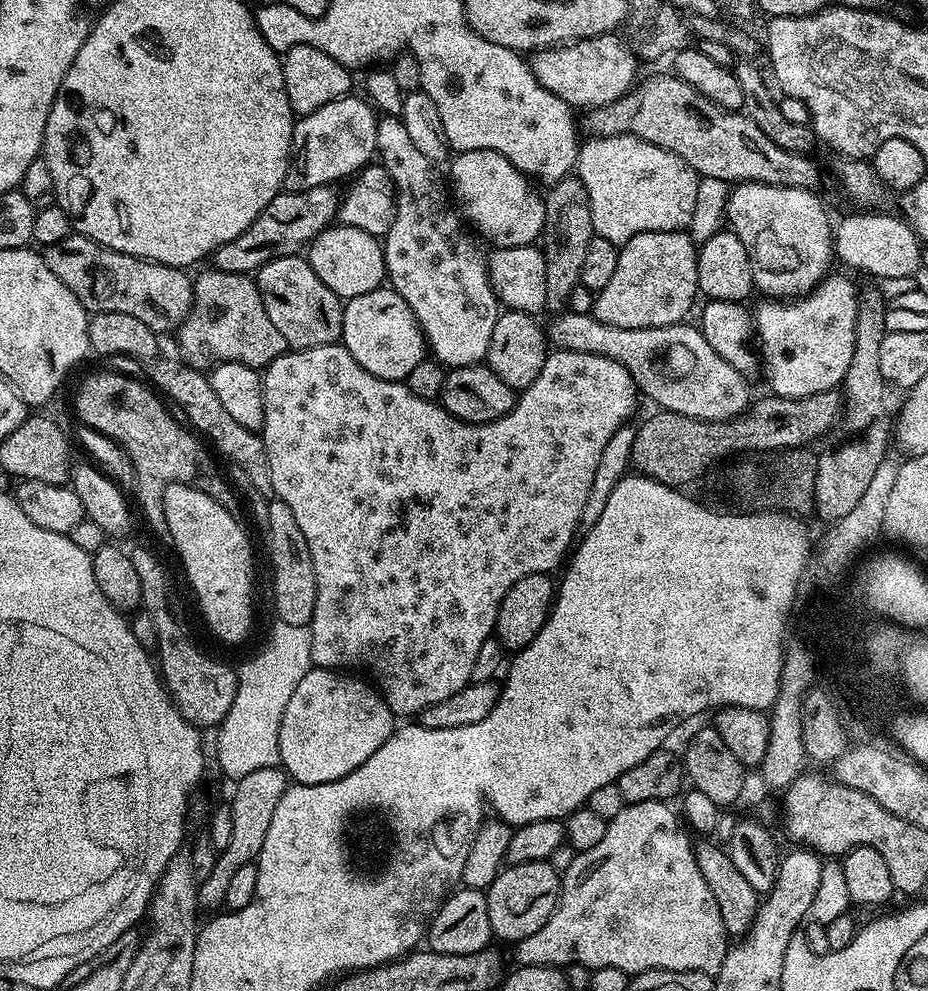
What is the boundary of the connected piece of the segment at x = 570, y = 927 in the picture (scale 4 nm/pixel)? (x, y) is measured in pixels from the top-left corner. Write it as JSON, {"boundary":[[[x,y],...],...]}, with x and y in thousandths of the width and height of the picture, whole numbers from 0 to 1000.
{"boundary":[[[714,807],[673,811],[672,816],[662,826],[655,828],[655,837],[649,846],[649,850],[644,850],[644,854],[639,854],[637,858],[622,860],[619,870],[614,870],[612,877],[605,883],[603,905],[599,911],[597,922],[593,922],[588,934],[584,934],[584,938],[580,938],[580,942],[571,942],[571,947],[555,950],[555,972],[557,974],[611,975],[614,973],[630,973],[633,977],[637,978],[662,975],[666,979],[678,983],[699,981],[706,977],[722,979],[723,981],[761,981],[764,983],[776,980],[787,956],[787,946],[780,938],[778,922],[774,922],[774,910],[769,910],[769,902],[765,902],[765,894],[761,894],[761,886],[756,886],[756,878],[752,876],[748,848],[745,848],[747,845],[739,839],[734,824],[730,820],[728,824],[720,815],[723,814]]]}

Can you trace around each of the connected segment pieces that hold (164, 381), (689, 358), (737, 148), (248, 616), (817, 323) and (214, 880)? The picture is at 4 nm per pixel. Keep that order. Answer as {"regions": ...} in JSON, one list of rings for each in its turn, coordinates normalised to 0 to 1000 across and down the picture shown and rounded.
{"regions":[[[[169,362],[163,368],[163,370],[165,369],[165,384],[163,383],[163,386],[182,405],[185,403],[198,415],[199,421],[197,420],[197,423],[217,441],[220,439],[244,463],[250,464],[251,470],[272,487],[272,492],[278,499],[284,501],[283,503],[296,502],[297,495],[291,486],[291,470],[287,462],[287,450],[284,449],[283,443],[277,437],[265,434],[265,430],[261,430],[258,426],[252,426],[252,422],[248,422],[248,417],[239,410],[239,406],[235,406],[235,398],[231,398],[231,390],[228,388],[227,382],[221,376],[219,379],[216,376],[219,374],[214,370],[208,369],[197,362],[194,362],[195,364],[171,363]]],[[[615,313],[600,318],[595,328],[589,328],[588,338],[600,352],[610,355],[626,355],[627,357],[640,357],[649,361],[657,361],[666,365],[681,379],[686,393],[694,396],[707,407],[708,413],[717,416],[730,416],[736,420],[742,420],[749,424],[779,424],[788,426],[789,423],[801,421],[808,411],[806,404],[807,384],[798,379],[778,357],[769,354],[769,349],[761,345],[761,341],[754,336],[753,330],[741,328],[741,325],[723,327],[722,329],[709,329],[708,331],[671,331],[670,329],[657,329],[649,325],[640,317],[619,317]]],[[[727,75],[707,77],[669,101],[633,114],[638,137],[686,137],[735,159],[754,178],[786,184],[878,191],[884,182],[877,162],[861,152],[835,146],[803,115],[774,108]]],[[[206,487],[179,490],[177,518],[180,544],[194,560],[225,636],[246,650],[261,649],[272,634],[272,549],[260,526]]],[[[893,277],[884,284],[874,294],[866,295],[865,298],[859,298],[857,301],[828,301],[823,303],[824,307],[819,307],[813,311],[813,339],[817,344],[819,342],[819,351],[817,347],[817,363],[821,368],[821,379],[828,382],[828,387],[833,397],[837,400],[846,400],[852,404],[863,404],[877,398],[886,398],[904,393],[909,385],[909,379],[916,373],[916,363],[920,361],[920,349],[922,345],[922,322],[927,312],[927,301],[925,291],[921,291],[909,279]]],[[[283,774],[282,777],[274,777],[264,785],[253,790],[252,801],[248,804],[249,825],[251,826],[251,841],[248,842],[248,850],[236,859],[231,872],[230,881],[213,894],[213,904],[217,909],[240,909],[244,897],[248,894],[249,884],[256,878],[256,874],[273,871],[281,860],[282,851],[291,836],[291,828],[303,808],[304,801],[310,794],[309,780],[303,774]]]]}

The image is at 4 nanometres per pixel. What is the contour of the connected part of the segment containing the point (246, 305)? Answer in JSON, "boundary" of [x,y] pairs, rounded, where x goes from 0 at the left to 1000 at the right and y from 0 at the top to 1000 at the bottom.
{"boundary":[[[223,273],[210,280],[206,317],[192,333],[194,351],[208,368],[256,365],[280,373],[311,354],[308,341],[300,337],[295,325],[291,325],[291,317],[287,317],[282,297],[270,277]]]}

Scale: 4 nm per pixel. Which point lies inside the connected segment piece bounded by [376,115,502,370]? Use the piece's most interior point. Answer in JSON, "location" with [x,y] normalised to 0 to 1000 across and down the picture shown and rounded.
{"location":[462,260]}

